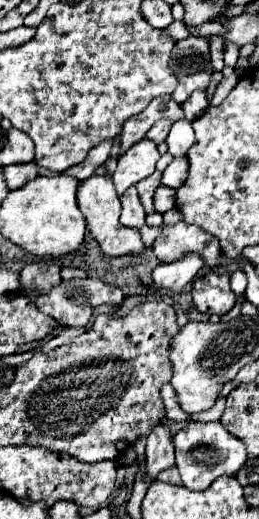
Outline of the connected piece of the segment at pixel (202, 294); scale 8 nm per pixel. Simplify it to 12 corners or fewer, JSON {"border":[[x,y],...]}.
{"border":[[226,268],[198,276],[192,298],[202,314],[222,316],[236,304]]}

